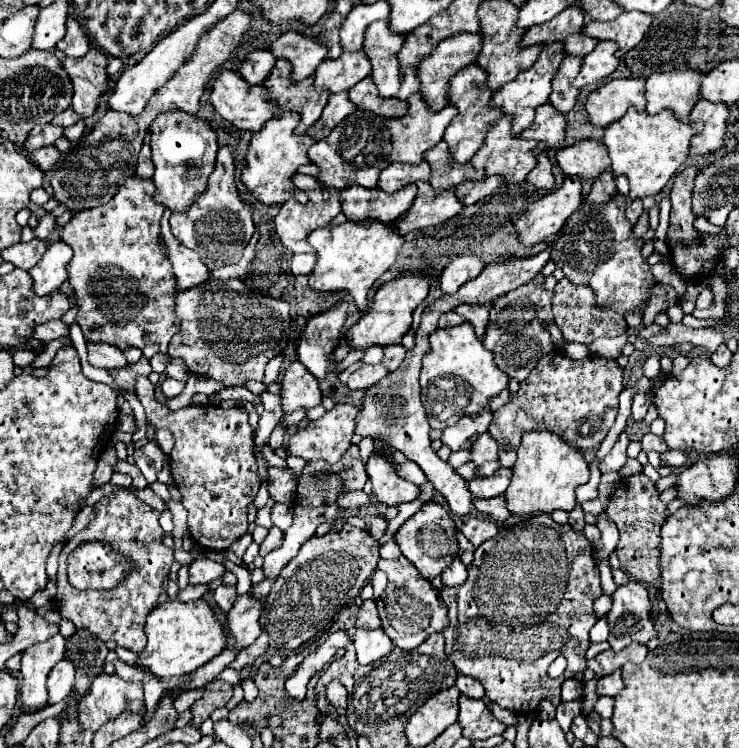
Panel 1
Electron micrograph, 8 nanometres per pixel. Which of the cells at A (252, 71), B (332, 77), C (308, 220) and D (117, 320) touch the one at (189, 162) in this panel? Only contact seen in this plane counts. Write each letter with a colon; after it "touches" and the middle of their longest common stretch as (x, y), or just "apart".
A: apart
B: apart
C: apart
D: touches (155, 193)

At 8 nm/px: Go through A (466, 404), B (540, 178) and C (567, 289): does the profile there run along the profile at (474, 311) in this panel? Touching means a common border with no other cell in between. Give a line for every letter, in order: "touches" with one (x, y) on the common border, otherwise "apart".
A: touches (474, 330)
B: apart
C: apart

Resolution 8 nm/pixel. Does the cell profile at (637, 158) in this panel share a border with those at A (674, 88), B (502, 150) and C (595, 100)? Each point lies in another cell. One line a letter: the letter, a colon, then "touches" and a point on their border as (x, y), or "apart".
A: touches (666, 108)
B: apart
C: touches (625, 114)

